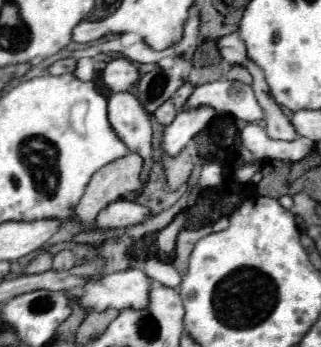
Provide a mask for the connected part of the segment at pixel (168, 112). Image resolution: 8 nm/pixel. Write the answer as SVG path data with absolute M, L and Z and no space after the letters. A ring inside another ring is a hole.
M168 99L168 101L164 101L164 103L154 111L154 117L158 119L158 123L168 125L168 123L172 123L172 121L174 121L176 113L178 113L178 111L176 111L176 107L174 107L172 99Z

